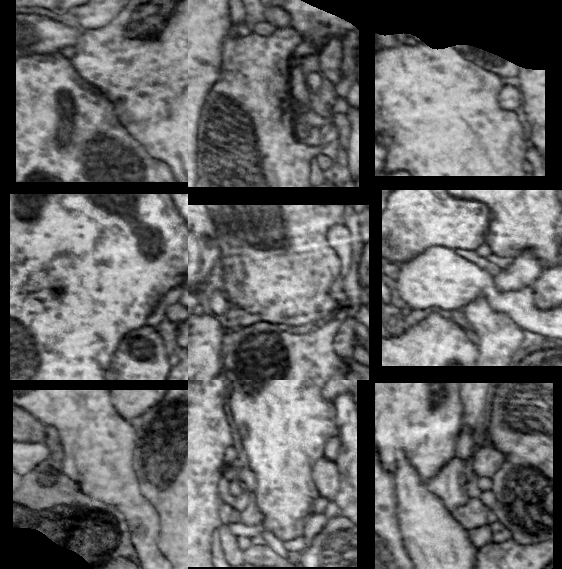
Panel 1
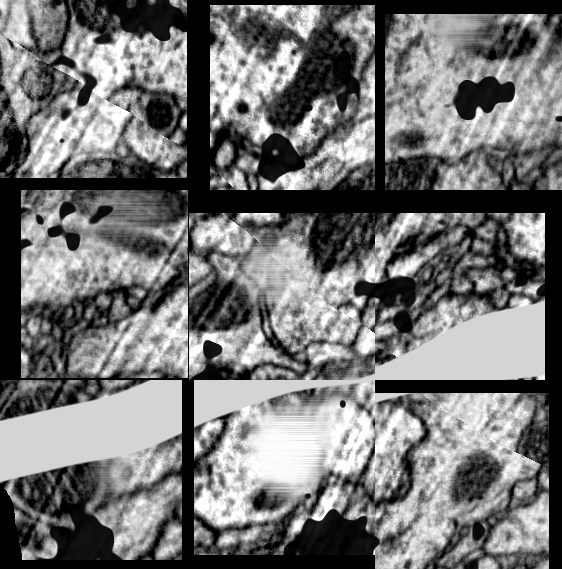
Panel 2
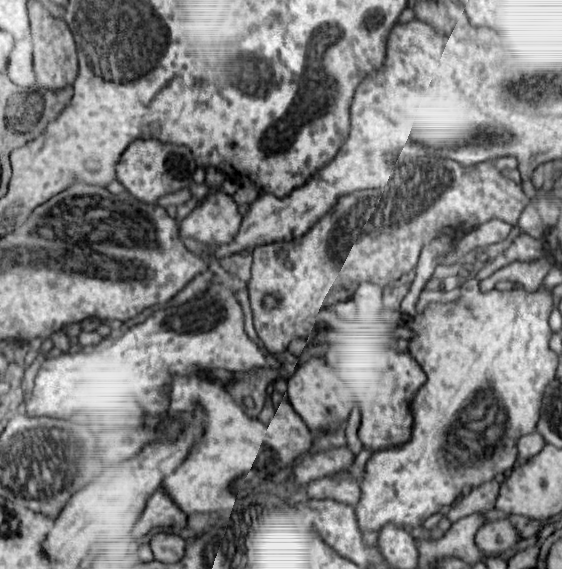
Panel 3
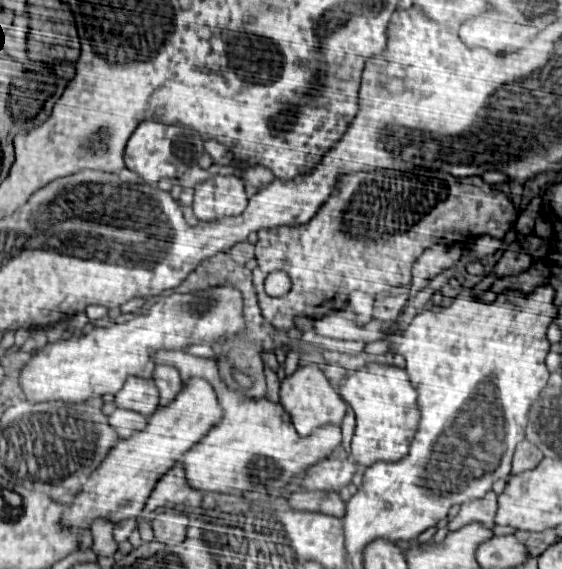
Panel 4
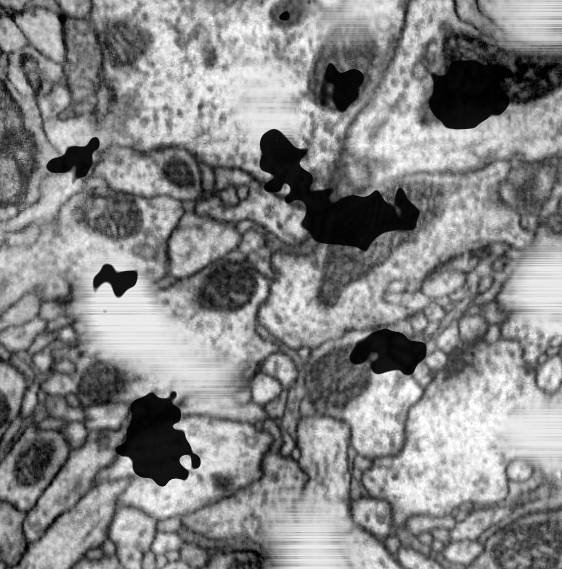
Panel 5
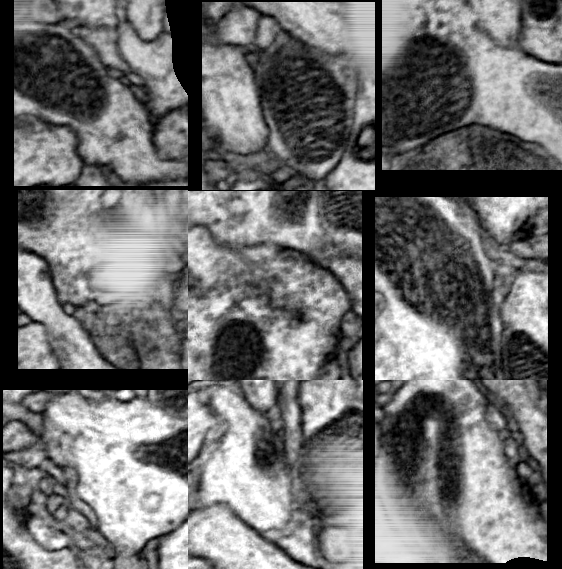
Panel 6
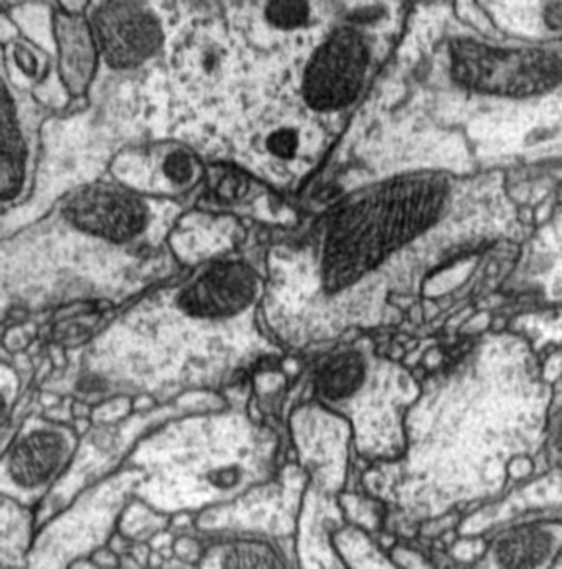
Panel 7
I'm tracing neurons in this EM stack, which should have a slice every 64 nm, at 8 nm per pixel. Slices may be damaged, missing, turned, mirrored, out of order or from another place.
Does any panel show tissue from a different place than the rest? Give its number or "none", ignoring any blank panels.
none

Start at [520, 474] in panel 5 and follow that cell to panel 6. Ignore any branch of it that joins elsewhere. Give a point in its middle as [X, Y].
[42, 8]

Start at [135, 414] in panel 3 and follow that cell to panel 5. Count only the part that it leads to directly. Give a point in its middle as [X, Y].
[107, 416]

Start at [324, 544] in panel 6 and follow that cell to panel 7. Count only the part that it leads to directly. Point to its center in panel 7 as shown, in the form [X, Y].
[188, 550]

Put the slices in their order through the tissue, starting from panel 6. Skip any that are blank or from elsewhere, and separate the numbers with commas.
6, 4, 3, 2, 1, 7, 5

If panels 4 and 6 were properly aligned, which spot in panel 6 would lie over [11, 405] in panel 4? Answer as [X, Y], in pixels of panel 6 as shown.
[274, 151]

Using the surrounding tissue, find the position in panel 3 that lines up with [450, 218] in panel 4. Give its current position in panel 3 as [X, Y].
[456, 204]

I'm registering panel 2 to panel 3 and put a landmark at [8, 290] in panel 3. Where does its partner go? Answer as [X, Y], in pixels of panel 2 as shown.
[40, 261]

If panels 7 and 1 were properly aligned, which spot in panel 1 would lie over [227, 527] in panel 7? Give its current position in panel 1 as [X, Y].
[486, 413]

